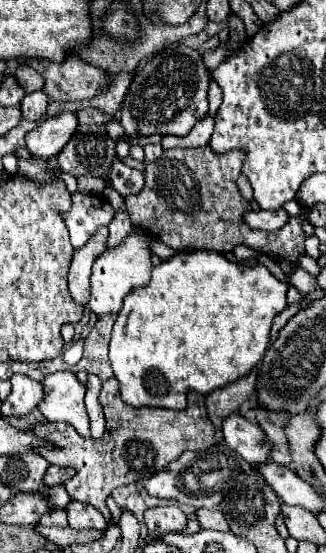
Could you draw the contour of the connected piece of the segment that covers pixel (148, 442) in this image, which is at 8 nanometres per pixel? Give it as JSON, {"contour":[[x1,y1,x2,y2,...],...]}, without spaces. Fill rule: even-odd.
{"contour":[[115,378,105,380,101,388,101,404,107,416,105,434,99,440,83,440,75,428,63,422,35,424,33,432,55,440,55,450,41,452,51,464,73,466,77,474,71,478,67,492,71,500,79,500,95,506,107,522,111,522,111,510,107,508,107,496,125,484,143,482,147,476,161,472,169,462,177,460,185,450,207,450,215,440,215,426,211,424,205,408,205,396,189,392,187,410,165,410,165,408,131,408,119,396,119,384]]}

